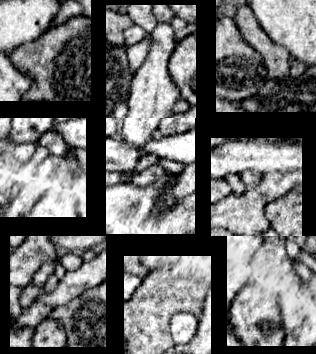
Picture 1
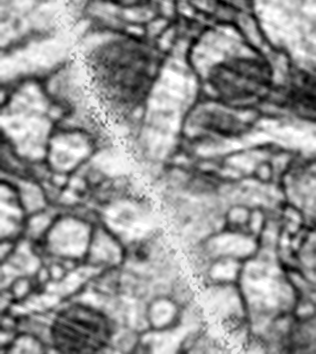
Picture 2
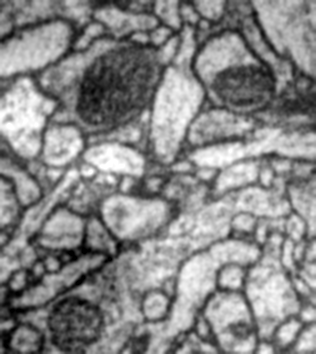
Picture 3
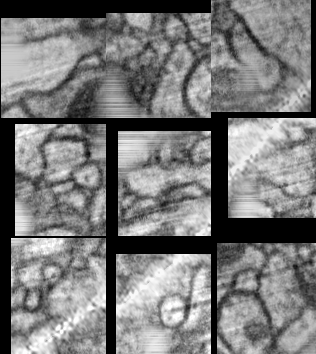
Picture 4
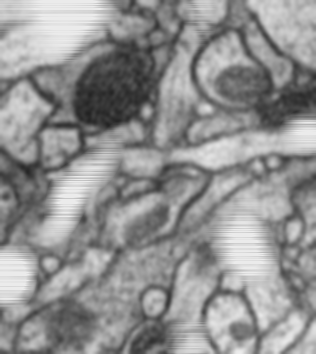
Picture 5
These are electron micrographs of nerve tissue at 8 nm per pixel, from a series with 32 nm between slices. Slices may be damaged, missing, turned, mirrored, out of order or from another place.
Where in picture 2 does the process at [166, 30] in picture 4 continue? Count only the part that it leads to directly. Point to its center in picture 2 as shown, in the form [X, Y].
[186, 10]

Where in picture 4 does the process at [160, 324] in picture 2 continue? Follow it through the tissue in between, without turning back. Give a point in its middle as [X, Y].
[173, 312]

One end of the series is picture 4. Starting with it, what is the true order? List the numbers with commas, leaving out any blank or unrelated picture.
4, 5, 1, 3, 2

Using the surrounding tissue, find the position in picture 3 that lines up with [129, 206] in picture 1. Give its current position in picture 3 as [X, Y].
[157, 212]

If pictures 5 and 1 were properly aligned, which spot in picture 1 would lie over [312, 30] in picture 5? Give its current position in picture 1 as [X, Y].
[307, 18]

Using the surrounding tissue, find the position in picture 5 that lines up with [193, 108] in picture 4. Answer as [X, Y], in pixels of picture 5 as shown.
[202, 89]

